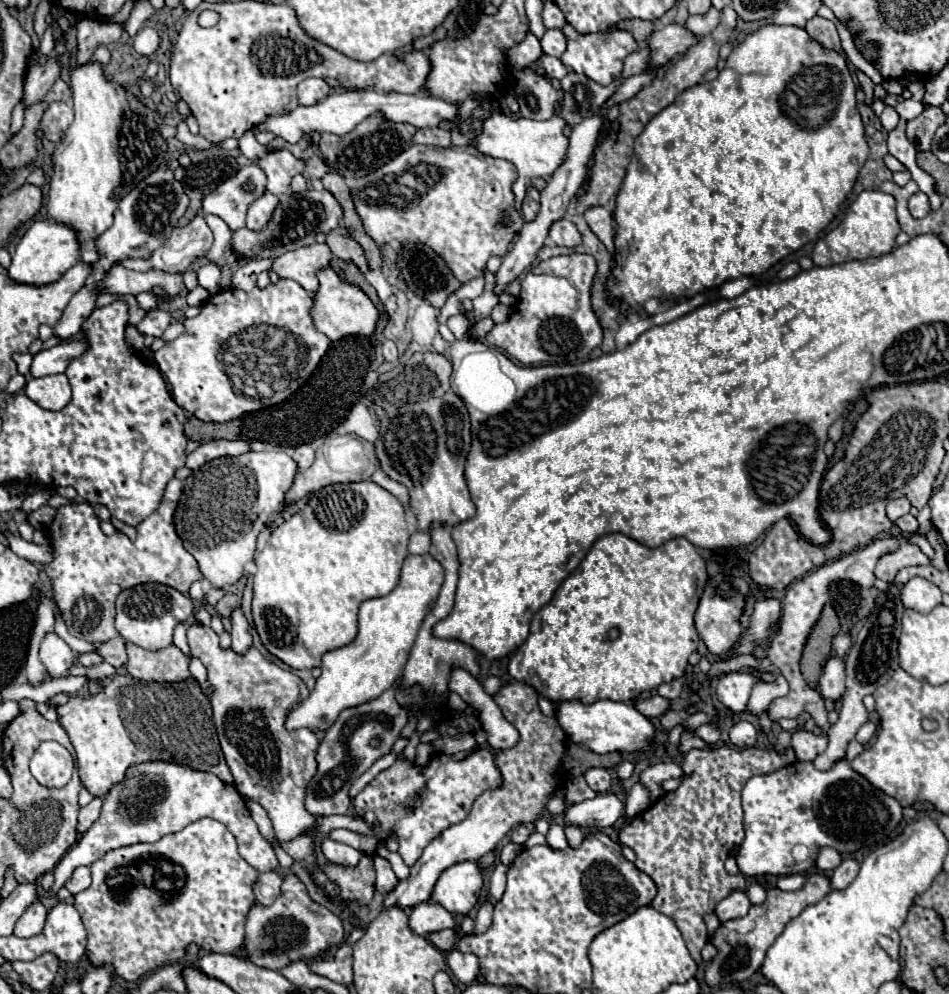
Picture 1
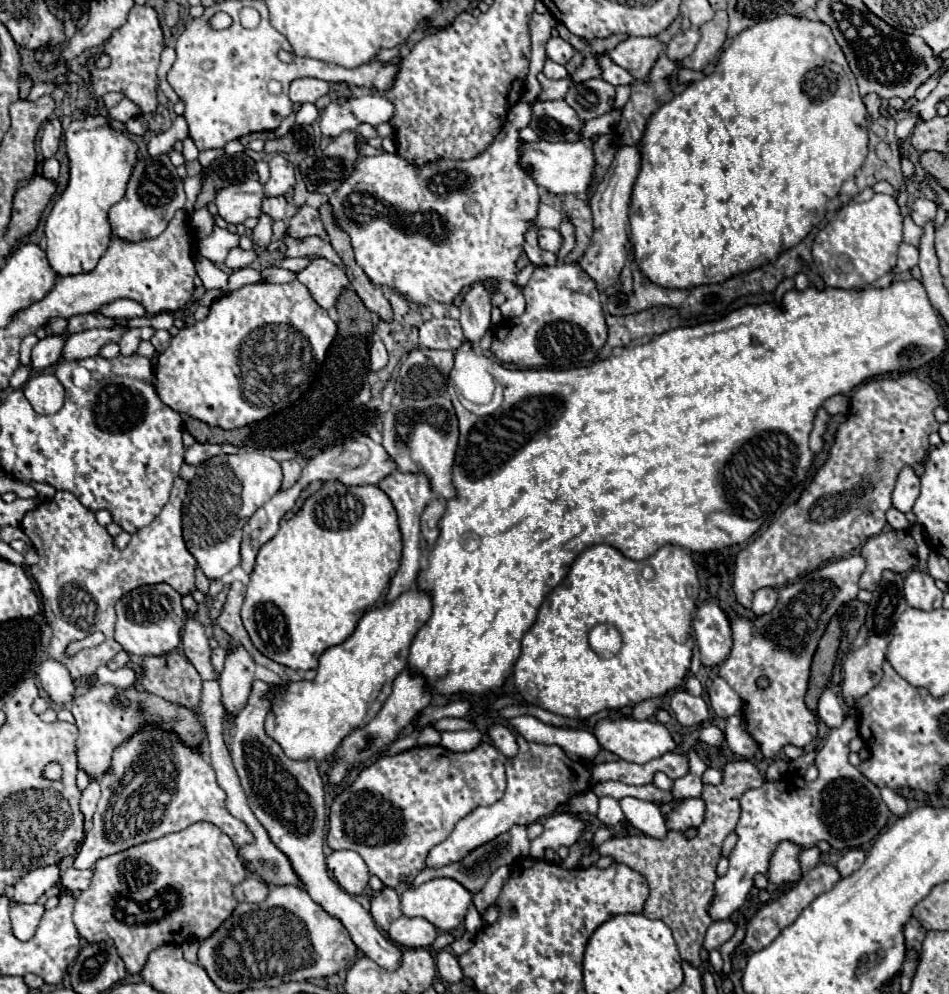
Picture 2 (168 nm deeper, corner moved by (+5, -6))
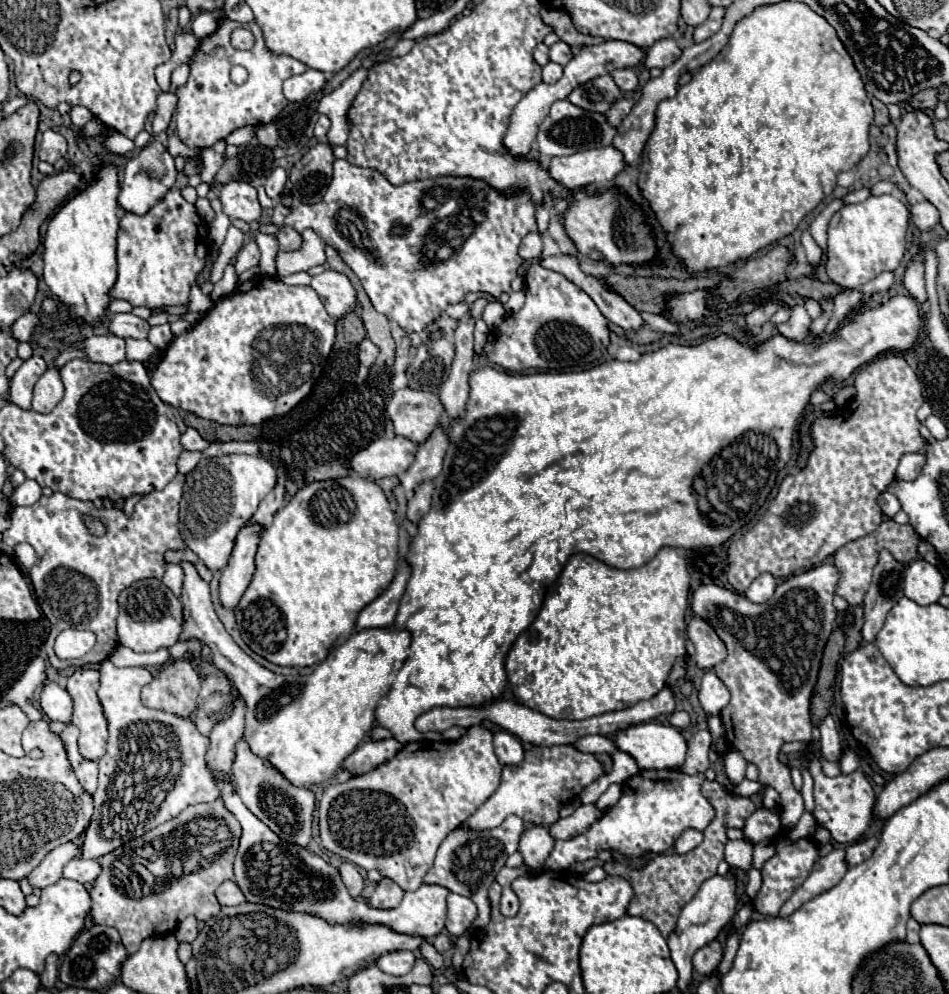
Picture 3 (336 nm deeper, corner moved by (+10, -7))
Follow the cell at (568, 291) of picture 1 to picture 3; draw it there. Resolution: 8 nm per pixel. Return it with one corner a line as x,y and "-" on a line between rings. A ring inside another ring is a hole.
532,263
526,273
524,307
508,315
504,323
488,335
484,349
490,363
512,373
524,369
586,371
600,363
608,345
608,321
596,303
562,273
550,271
540,263

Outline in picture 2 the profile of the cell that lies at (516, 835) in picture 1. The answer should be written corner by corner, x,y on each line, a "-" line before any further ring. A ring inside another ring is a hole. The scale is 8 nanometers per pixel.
513,826
509,832
505,832
505,834
497,836
495,840
491,840
491,842
479,846
479,848
473,850
473,852
469,852
461,862
443,866
443,868
439,868
439,870
421,870
419,876
417,876
413,882
403,880
403,884
405,884
407,888
417,888
417,886
421,886
423,882
427,882
427,880
431,880
431,878
447,876
447,878
453,878
453,880
457,880
459,884
463,884
469,892
477,892
477,890
483,888
483,884
487,882
487,878
489,878
499,866
503,866
503,864
513,864
513,862
519,860
519,858
527,858
527,856
529,856
529,844
531,844
531,842
529,842
529,838
527,838
525,828
523,828
523,826

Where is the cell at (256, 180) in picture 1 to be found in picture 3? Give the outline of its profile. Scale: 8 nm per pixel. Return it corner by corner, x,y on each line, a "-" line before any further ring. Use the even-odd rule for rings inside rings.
232,181
226,183
220,191
222,209
230,219
242,219
242,221
258,221
262,215
262,207
258,203
256,189
246,181

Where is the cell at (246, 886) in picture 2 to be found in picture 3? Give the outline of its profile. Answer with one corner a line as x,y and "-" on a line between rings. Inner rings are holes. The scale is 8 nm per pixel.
234,881
220,883
220,887
216,889
216,899
220,901
220,905
240,905
246,901

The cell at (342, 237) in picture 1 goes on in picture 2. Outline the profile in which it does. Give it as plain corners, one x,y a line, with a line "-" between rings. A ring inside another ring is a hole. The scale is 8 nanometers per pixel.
285,236
285,244
287,244
287,256
321,256
337,266
343,266
343,260
335,256
335,248
331,248
331,240
327,238
323,240
319,236
309,236
303,240
295,240

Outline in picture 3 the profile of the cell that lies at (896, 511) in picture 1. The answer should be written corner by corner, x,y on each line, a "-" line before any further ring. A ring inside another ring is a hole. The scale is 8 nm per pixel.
906,453
900,459
900,465
896,469
896,477
904,479
904,481
914,481
920,475
924,463
926,463
926,455
924,453

